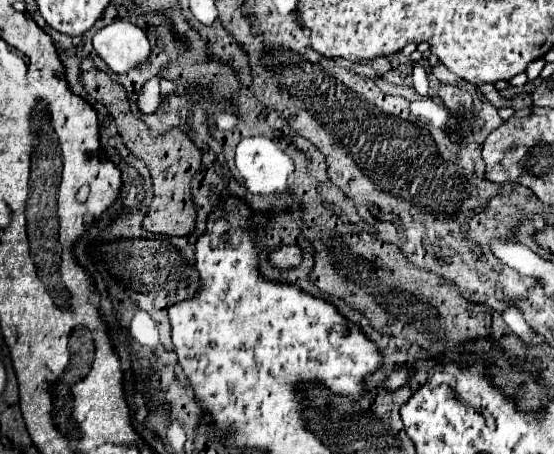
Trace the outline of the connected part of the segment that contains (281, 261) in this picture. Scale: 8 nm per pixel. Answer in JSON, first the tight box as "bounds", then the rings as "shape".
{"bounds":[271,247,303,267],"shape":[[[281,247],[271,253],[271,261],[279,267],[297,267],[303,261],[303,249],[301,247]]]}

